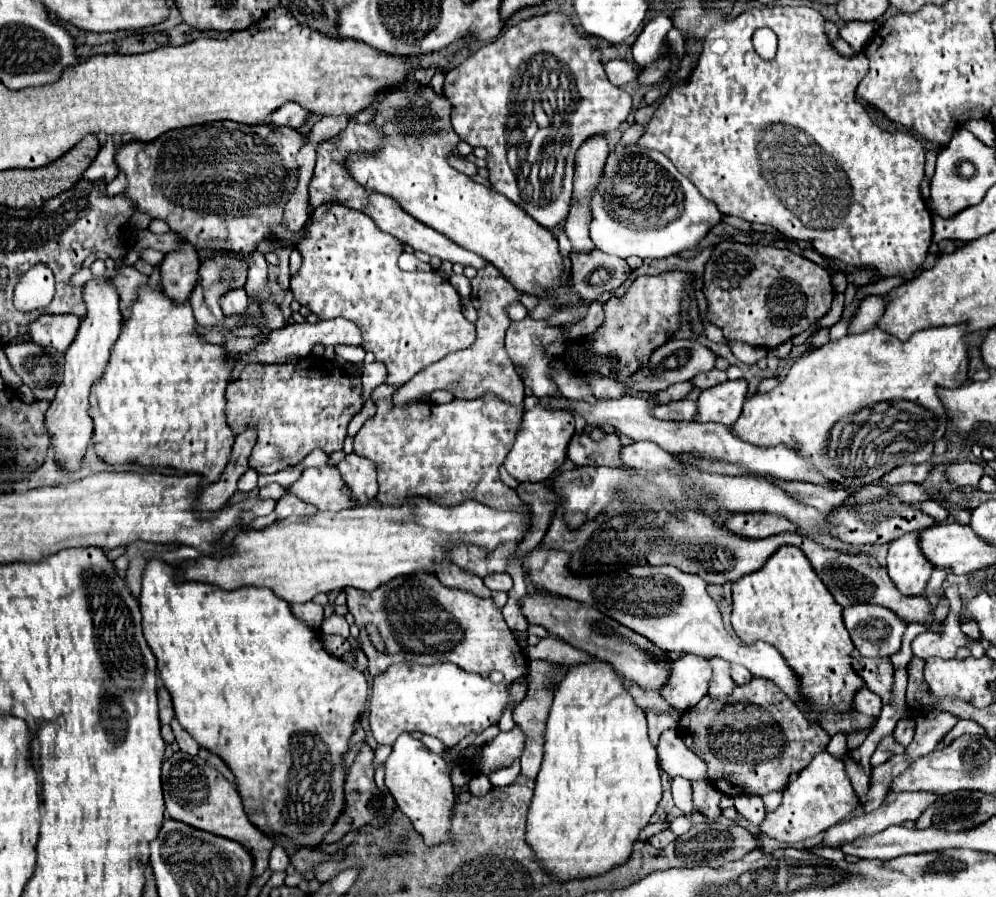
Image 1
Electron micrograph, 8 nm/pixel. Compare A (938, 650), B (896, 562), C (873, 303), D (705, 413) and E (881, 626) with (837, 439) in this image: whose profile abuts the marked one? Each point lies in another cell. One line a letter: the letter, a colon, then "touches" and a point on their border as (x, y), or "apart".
A: apart
B: apart
C: touches (862, 331)
D: touches (741, 412)
E: apart

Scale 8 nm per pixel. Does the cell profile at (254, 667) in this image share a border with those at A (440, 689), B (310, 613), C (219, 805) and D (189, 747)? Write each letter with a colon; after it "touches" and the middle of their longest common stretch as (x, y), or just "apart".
A: touches (368, 695)
B: touches (302, 621)
C: touches (247, 814)
D: touches (187, 731)

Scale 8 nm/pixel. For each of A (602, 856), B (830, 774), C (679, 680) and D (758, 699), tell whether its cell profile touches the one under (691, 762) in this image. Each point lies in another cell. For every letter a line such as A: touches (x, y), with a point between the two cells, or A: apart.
A: touches (657, 760)
B: apart
C: apart
D: touches (695, 753)

